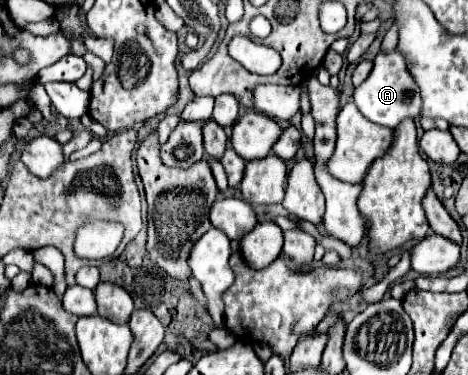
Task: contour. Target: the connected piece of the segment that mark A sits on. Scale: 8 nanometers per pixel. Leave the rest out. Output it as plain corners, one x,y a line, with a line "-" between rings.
394,50
394,52
378,52
376,66
370,72
370,76
354,90
354,104
358,106
360,114
368,118
370,122
382,124
386,128
396,128
404,118
418,118
422,98
418,92
418,86
414,84
414,78
408,74
406,58

